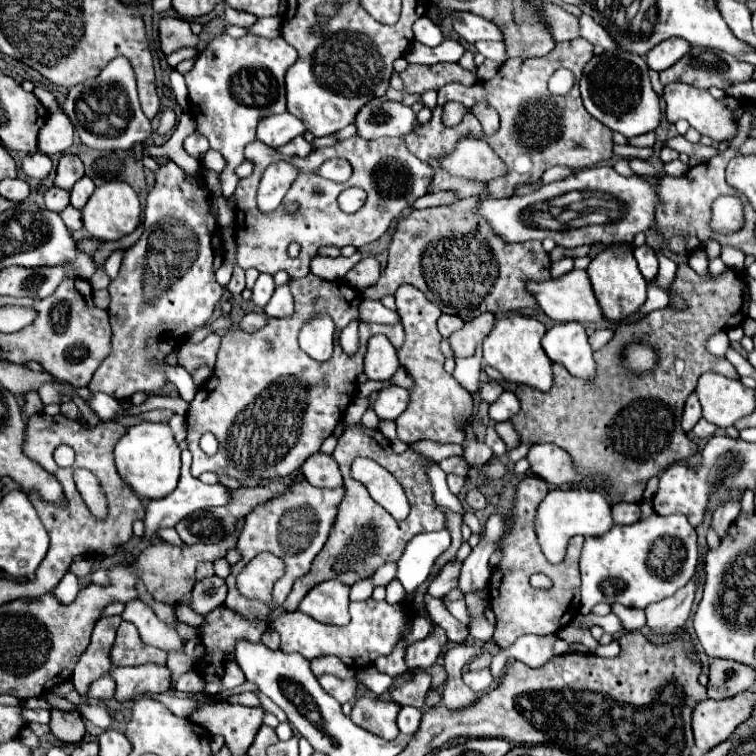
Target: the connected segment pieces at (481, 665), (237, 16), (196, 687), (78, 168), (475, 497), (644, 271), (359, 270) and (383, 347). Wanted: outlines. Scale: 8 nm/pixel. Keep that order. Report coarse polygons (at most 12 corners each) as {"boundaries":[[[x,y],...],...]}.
{"boundaries":[[[491,651],[479,653],[471,663],[469,669],[485,669],[491,665]],[[225,9],[225,19],[231,25],[251,27],[257,17]],[[185,673],[177,683],[179,693],[203,691],[197,673]],[[63,155],[55,185],[69,191],[83,175],[81,159]],[[471,489],[467,493],[467,505],[479,511],[487,505],[481,491]],[[649,245],[635,247],[641,275],[647,281],[657,277],[655,251]],[[365,257],[345,275],[349,287],[365,289],[379,279],[379,261]],[[383,335],[369,339],[365,375],[391,379],[399,369],[397,349]]]}

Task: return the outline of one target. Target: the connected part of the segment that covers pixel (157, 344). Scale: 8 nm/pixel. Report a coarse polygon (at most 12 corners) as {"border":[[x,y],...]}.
{"border":[[205,167],[155,171],[89,391],[165,383],[221,301]]}

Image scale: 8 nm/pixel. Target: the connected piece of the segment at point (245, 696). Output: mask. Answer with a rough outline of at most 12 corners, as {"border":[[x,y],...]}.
{"border":[[255,693],[231,695],[231,704],[259,707],[261,701]]}

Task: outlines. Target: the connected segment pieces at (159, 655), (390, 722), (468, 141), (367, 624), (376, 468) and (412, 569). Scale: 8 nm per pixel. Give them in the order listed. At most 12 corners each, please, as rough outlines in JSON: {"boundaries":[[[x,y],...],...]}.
{"boundaries":[[[133,623],[119,625],[111,649],[115,667],[165,663],[167,653],[145,645]],[[359,697],[351,721],[383,739],[393,739],[399,705]],[[473,135],[439,161],[451,175],[485,185],[505,163]],[[355,601],[351,623],[303,611],[275,619],[281,651],[337,655],[353,669],[389,655],[401,637],[401,603]],[[355,459],[351,477],[403,521],[405,491],[375,461]],[[447,529],[407,543],[395,575],[407,593],[429,577],[449,547]]]}

